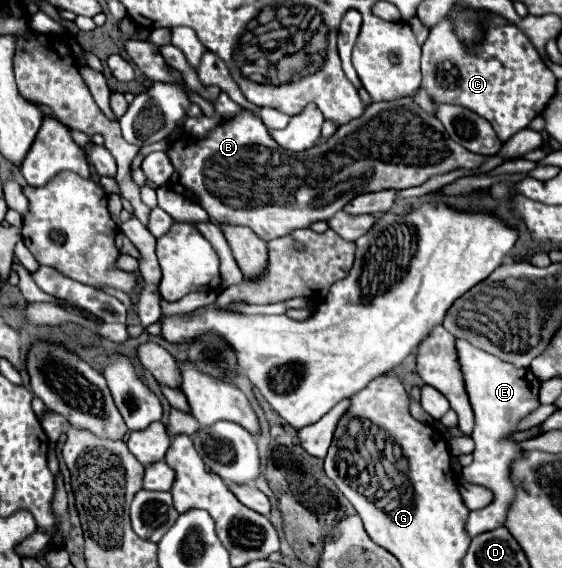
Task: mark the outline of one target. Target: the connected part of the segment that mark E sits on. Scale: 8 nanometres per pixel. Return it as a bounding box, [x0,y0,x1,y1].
[456,340,540,536]

